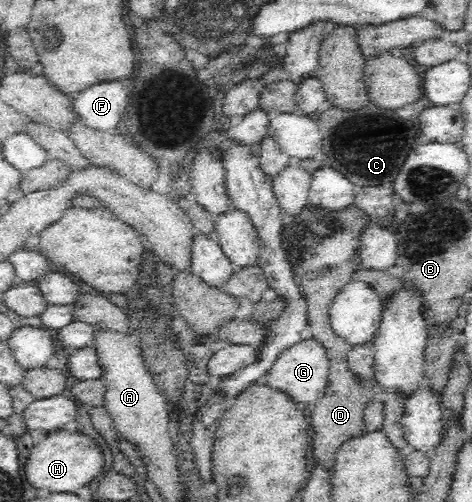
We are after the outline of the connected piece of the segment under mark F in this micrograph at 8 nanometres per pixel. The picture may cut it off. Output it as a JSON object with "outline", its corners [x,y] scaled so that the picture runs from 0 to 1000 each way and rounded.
{"outline":[[[216,159],[150,189],[159,221],[184,253],[250,263],[275,183],[252,159]]]}

